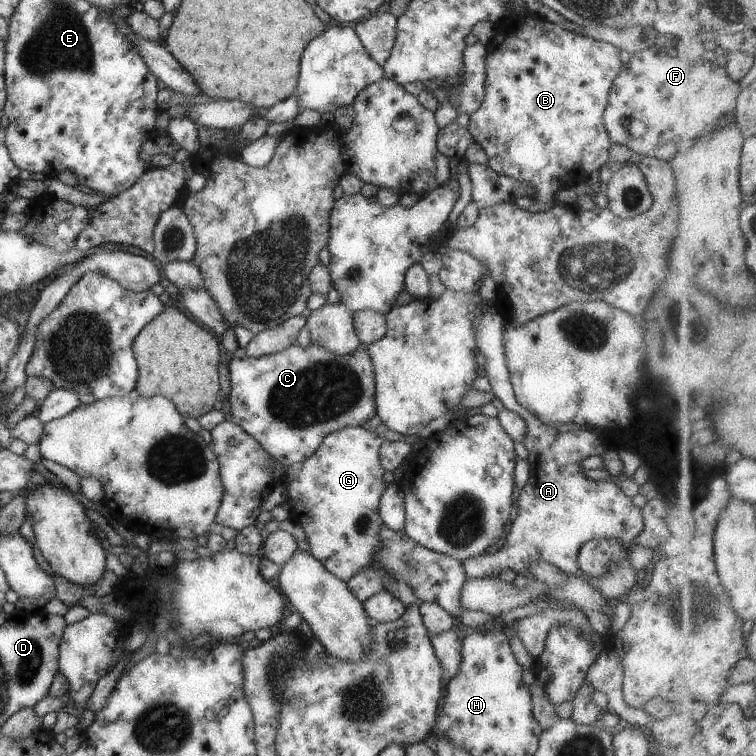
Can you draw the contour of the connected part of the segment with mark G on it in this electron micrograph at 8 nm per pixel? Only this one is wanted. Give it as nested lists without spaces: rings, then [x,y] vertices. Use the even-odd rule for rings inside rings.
[[[360,426],[334,430],[323,437],[319,448],[316,448],[311,456],[287,466],[276,482],[285,486],[289,516],[303,528],[309,544],[307,551],[323,565],[323,568],[344,583],[361,568],[377,564],[375,554],[381,550],[379,528],[384,522],[379,518],[377,506],[381,494],[385,492],[385,486],[388,486],[383,480],[384,472],[379,464],[378,448],[382,441],[374,431]]]

